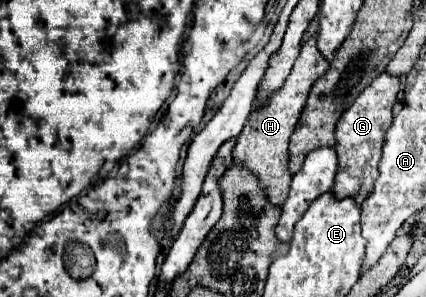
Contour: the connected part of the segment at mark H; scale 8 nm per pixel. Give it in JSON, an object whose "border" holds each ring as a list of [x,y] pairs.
{"border":[[[313,34],[309,40],[303,42],[301,54],[295,60],[295,66],[283,86],[269,94],[269,100],[255,108],[249,116],[249,122],[241,130],[237,144],[233,148],[233,160],[245,162],[261,180],[263,188],[267,190],[267,196],[273,204],[281,206],[289,194],[291,184],[291,172],[289,172],[289,138],[299,122],[299,116],[303,112],[303,106],[307,102],[309,90],[315,84],[317,78],[321,78],[329,68],[329,62],[317,48],[317,34]]]}

